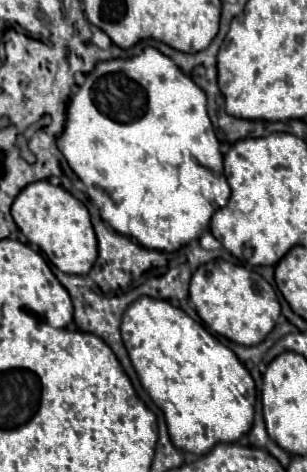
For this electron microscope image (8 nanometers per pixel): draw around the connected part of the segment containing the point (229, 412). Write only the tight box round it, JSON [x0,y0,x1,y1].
[121,296,257,456]

